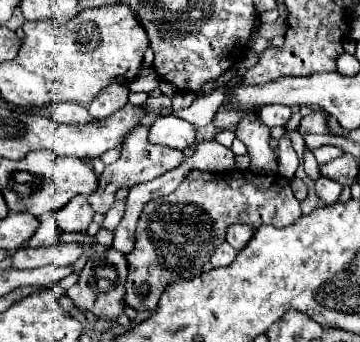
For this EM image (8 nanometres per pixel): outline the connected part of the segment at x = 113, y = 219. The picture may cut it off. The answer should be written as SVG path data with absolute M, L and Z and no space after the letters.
M117 199L115 205L105 213L105 221L103 221L103 227L107 227L109 231L115 231L115 227L119 225L119 221L123 219L123 211L125 211L125 203L127 199Z

